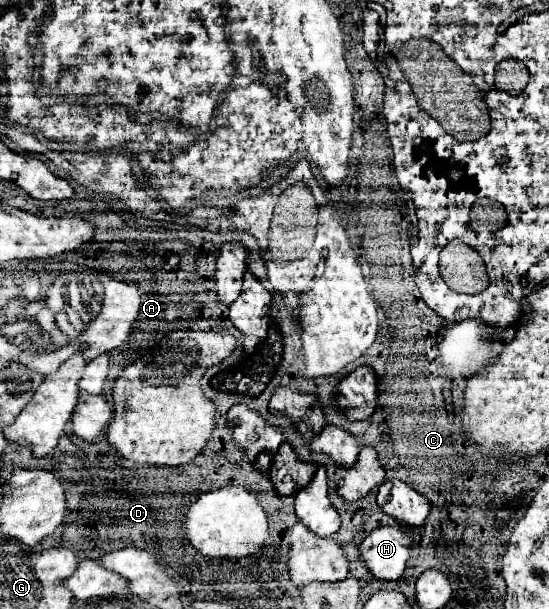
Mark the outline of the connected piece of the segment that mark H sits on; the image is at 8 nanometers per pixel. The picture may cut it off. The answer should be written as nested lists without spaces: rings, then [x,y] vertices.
[[[397,522],[393,526],[375,528],[359,546],[359,558],[365,562],[375,580],[399,580],[405,562],[413,550],[413,530],[405,530]]]

